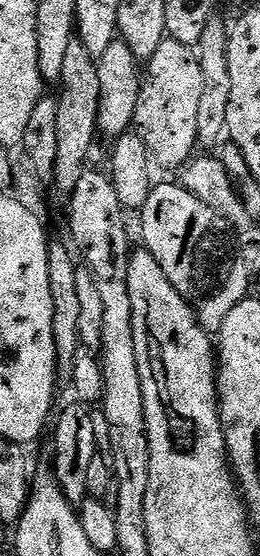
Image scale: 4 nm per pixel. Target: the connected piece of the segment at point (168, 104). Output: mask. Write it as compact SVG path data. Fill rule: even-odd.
M167 37L162 44L160 49L156 49L156 53L152 53L150 59L145 60L144 63L144 74L142 76L142 88L140 89L140 97L138 98L138 104L136 105L136 113L134 114L134 127L136 128L137 134L143 139L144 145L150 151L153 162L160 168L162 167L174 167L174 169L181 169L189 163L190 160L194 159L196 150L194 146L199 146L200 140L198 138L197 129L197 117L199 116L200 97L203 96L204 90L204 74L201 68L201 61L199 59L199 53L195 48L189 47L188 45L180 45L180 41Z

